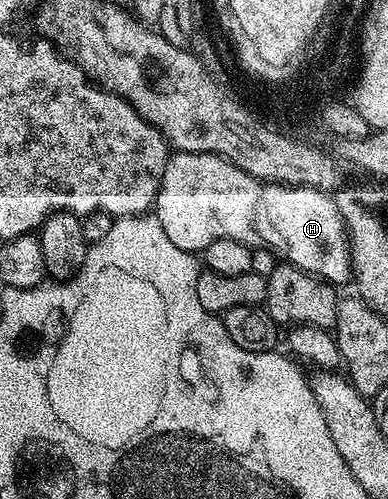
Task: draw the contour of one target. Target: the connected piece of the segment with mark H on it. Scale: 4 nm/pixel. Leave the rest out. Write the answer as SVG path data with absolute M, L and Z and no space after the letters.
M173 153L162 172L154 216L172 243L189 252L202 252L214 244L214 240L238 240L253 248L268 248L273 245L271 242L280 241L284 242L284 247L278 250L278 254L287 265L307 270L315 278L337 288L343 287L343 282L351 283L354 278L348 229L344 227L336 199L331 193L309 186L278 186L260 182L218 154Z

